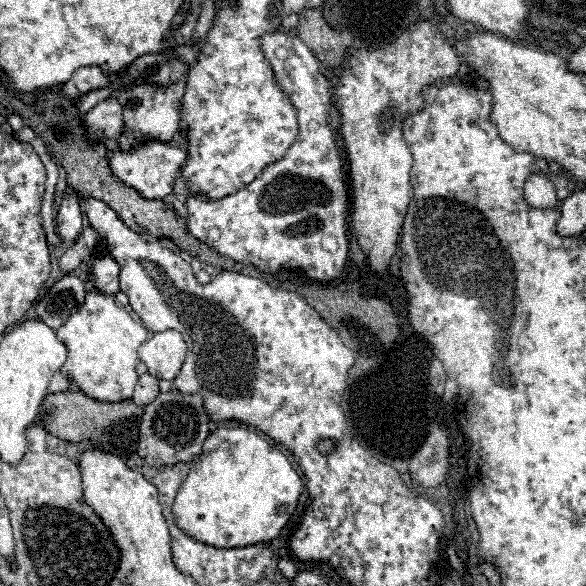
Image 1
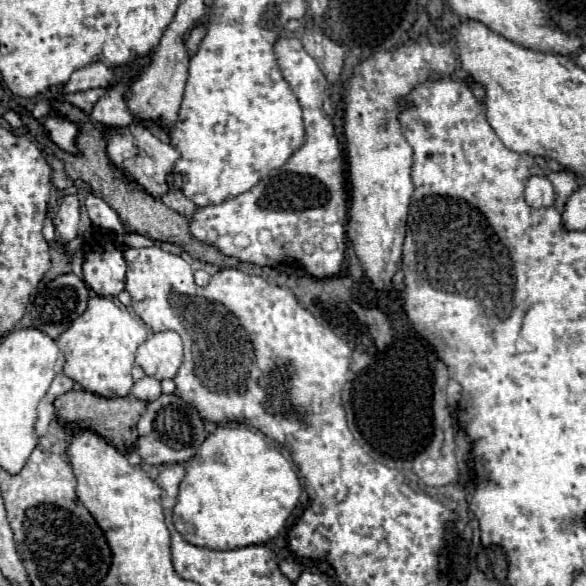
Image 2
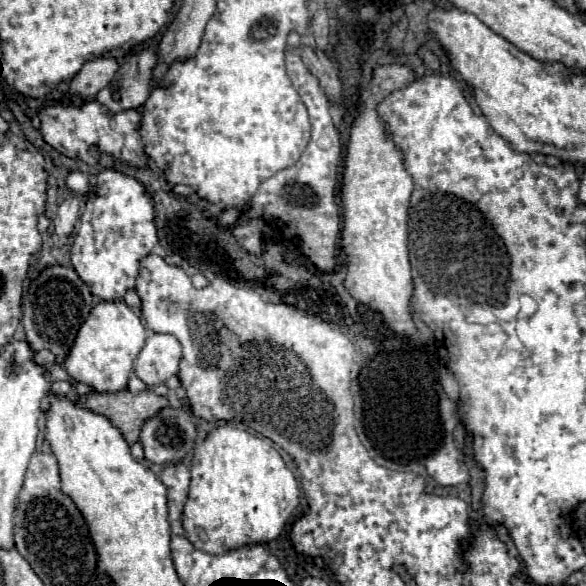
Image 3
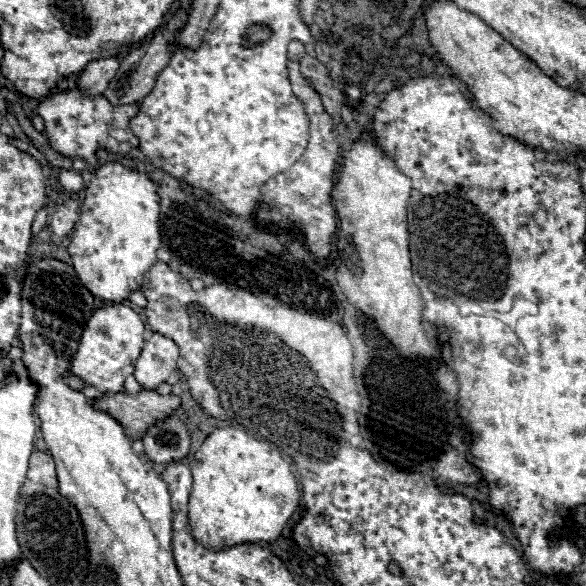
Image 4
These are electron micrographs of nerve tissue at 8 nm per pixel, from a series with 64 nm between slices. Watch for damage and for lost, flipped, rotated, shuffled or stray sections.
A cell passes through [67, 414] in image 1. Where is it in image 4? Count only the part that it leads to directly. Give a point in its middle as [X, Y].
[136, 413]

